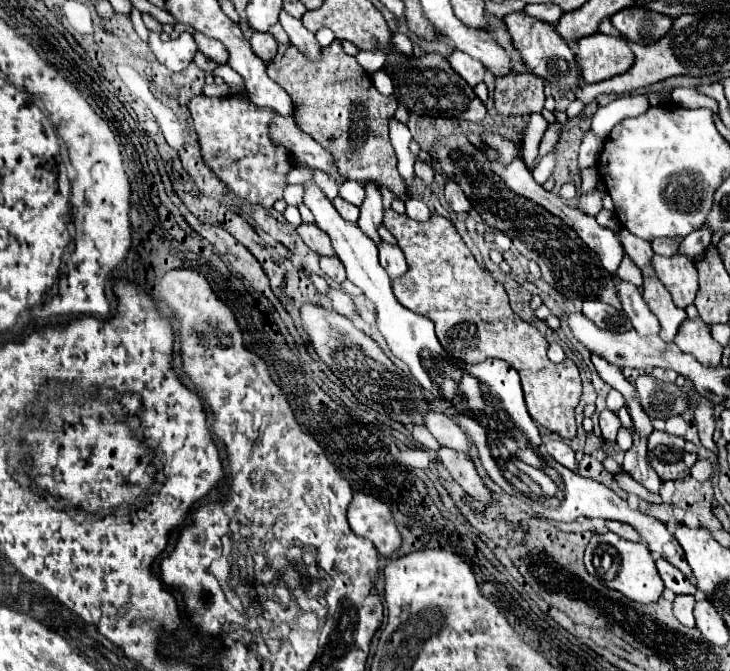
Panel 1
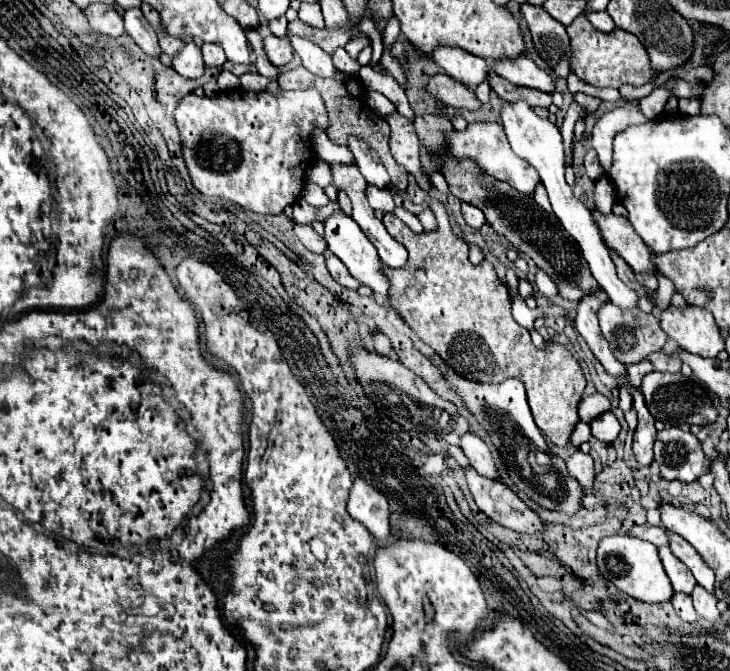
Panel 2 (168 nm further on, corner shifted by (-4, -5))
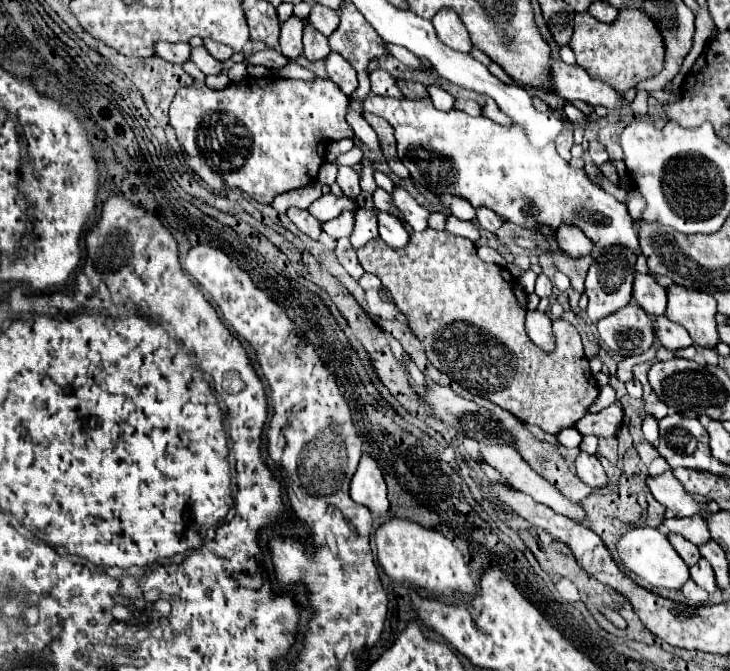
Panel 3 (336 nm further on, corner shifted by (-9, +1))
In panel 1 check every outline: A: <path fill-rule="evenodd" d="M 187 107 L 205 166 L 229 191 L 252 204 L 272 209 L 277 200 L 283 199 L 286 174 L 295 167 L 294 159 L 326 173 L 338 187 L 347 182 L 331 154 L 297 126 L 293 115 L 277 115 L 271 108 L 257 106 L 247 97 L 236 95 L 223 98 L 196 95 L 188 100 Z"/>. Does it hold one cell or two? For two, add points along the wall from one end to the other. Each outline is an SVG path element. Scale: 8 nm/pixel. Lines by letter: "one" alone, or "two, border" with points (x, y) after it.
A: two, border (277, 115), (268, 127), (268, 134), (294, 158)

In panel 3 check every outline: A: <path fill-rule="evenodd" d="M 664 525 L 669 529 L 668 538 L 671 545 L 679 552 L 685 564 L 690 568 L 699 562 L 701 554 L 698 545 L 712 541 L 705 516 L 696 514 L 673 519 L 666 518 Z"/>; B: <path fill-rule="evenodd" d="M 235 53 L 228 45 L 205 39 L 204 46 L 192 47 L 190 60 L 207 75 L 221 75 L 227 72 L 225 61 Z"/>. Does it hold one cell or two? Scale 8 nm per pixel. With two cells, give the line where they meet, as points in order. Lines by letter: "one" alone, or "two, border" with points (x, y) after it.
A: two, border (669, 532), (679, 532), (697, 546)
B: two, border (204, 45), (204, 48), (212, 56), (224, 62)

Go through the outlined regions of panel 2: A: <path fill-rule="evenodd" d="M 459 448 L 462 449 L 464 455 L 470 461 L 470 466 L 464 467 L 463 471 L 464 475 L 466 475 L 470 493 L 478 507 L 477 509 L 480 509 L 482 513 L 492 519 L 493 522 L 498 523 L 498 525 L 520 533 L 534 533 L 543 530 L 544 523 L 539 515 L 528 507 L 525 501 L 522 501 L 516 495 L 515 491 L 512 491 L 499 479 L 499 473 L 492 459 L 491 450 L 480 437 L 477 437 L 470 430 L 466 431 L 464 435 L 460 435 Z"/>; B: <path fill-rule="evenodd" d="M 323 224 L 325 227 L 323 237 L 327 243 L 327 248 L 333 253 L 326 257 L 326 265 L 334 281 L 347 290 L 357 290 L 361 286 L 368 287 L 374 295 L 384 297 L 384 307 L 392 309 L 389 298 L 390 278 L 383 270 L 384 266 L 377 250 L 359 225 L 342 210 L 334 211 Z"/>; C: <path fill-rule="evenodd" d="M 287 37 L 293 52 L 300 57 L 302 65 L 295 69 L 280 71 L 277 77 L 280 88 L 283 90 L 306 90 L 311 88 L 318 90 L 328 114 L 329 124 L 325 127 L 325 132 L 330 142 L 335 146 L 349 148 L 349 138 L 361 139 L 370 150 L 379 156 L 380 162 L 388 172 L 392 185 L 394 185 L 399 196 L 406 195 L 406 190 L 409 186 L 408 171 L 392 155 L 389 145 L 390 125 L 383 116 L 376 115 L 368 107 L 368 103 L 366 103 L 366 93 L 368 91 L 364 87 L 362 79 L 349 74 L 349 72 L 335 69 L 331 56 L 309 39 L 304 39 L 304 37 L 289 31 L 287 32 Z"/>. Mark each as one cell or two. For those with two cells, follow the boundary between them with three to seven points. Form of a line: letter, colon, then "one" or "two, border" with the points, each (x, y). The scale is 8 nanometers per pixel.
A: two, border (470, 466), (479, 474), (499, 479)
B: two, border (332, 254), (346, 269), (361, 285)
C: two, border (302, 66), (320, 76), (330, 76), (335, 69)

